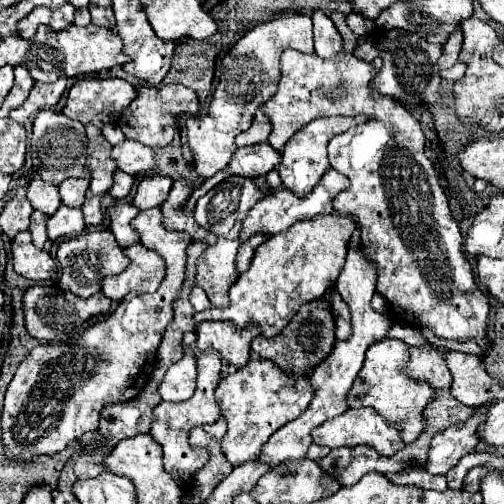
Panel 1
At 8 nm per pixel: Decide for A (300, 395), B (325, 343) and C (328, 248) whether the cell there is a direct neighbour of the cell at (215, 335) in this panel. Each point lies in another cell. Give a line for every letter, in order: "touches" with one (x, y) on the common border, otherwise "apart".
A: touches (244, 366)
B: touches (251, 343)
C: touches (232, 324)

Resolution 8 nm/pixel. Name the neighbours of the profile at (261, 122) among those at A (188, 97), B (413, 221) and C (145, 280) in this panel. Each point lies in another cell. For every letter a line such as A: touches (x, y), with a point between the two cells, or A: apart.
A: apart
B: touches (269, 122)
C: apart

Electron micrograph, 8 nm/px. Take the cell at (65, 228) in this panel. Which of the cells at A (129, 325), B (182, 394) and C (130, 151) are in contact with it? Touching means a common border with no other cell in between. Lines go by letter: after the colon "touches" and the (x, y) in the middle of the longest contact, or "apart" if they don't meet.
A: apart
B: apart
C: apart

